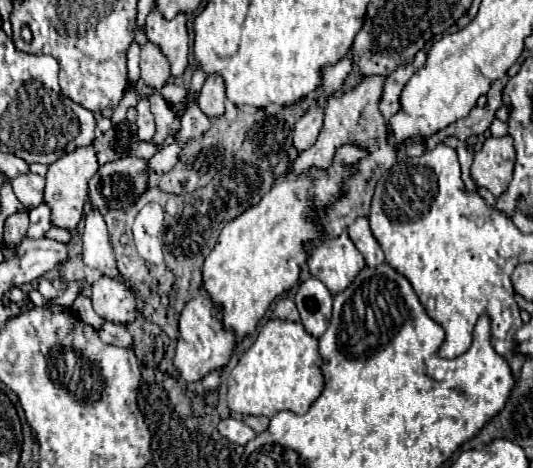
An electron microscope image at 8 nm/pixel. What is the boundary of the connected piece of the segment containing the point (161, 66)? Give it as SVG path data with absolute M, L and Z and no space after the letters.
M146 43L142 47L142 57L140 57L140 71L142 71L142 81L160 91L168 79L170 79L170 65L166 63L166 57L154 47L154 43Z

